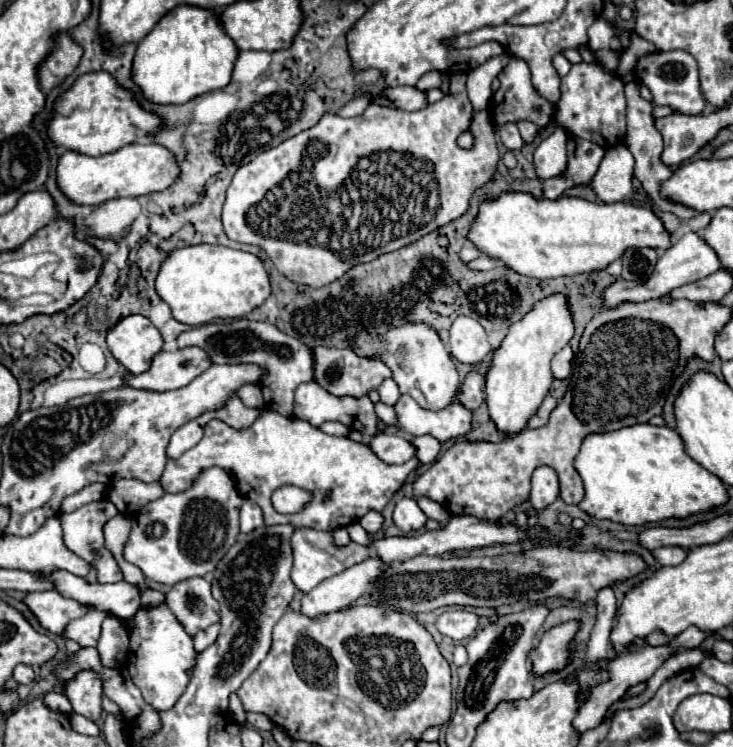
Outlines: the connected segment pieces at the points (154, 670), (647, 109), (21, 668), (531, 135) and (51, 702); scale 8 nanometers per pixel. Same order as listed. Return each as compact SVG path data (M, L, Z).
M161 603L157 607L141 607L135 613L135 625L129 635L127 669L133 683L141 689L143 699L155 711L167 711L177 703L189 683L189 669L195 663L195 649L191 635L177 621L173 611Z
M635 81L625 85L625 95L627 95L627 137L625 137L625 145L629 147L629 151L635 155L635 177L643 183L645 191L651 195L651 199L663 209L663 211L671 211L675 213L679 219L691 219L695 215L693 209L687 207L677 207L677 203L669 203L669 199L661 199L659 195L659 185L671 175L671 169L667 165L663 165L661 161L661 153L663 153L663 137L655 127L655 117L653 117L653 103L645 101L639 95L639 85Z
M17 665L13 671L13 679L17 683L31 683L33 681L33 669L29 665Z
M519 121L517 127L519 127L519 133L521 133L525 143L531 143L537 137L537 125L535 123L531 123L531 121Z
M47 693L43 701L53 711L59 711L59 713L65 713L65 715L73 715L73 707L71 707L69 699L63 693Z

